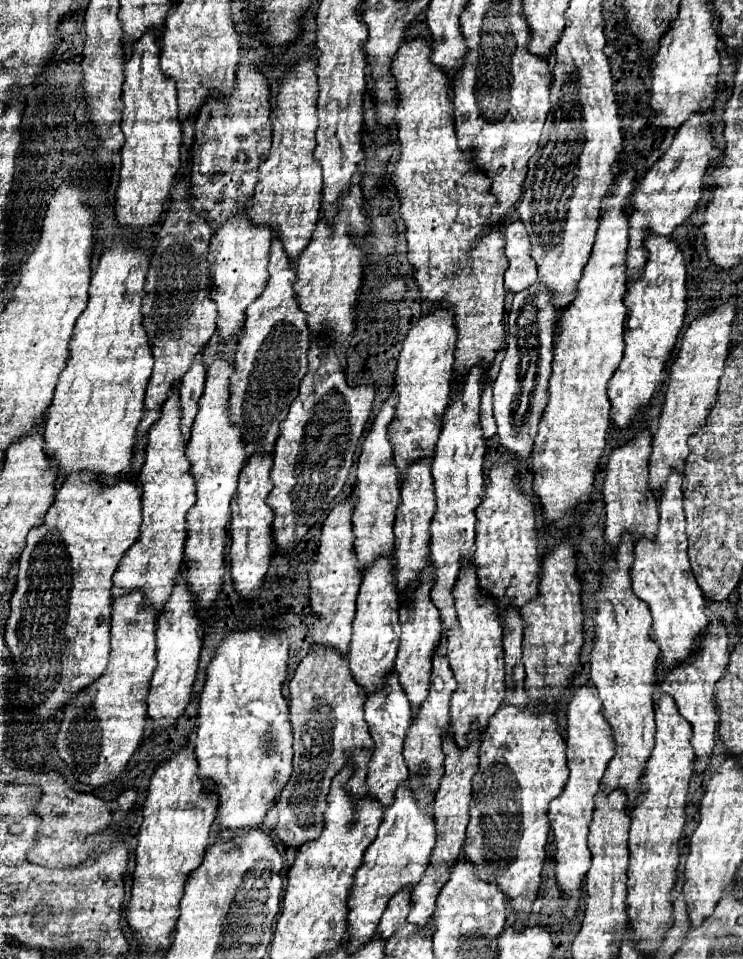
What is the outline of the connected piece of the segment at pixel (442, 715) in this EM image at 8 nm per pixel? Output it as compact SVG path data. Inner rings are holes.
M446 656L440 658L440 664L436 668L440 668L440 670L432 670L428 698L416 710L416 716L412 718L412 724L410 724L406 740L404 740L404 760L410 768L412 788L416 788L416 796L418 796L418 802L422 806L426 806L432 800L432 794L436 792L440 778L442 778L442 764L444 764L442 736L444 736L446 724L450 724L450 698L452 698L452 692L456 690L456 680L452 676L452 670L450 670ZM420 764L424 764L428 768L428 778L424 780L422 786L416 782L416 768L420 768Z

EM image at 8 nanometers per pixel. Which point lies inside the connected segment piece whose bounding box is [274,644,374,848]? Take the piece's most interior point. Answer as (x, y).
(326, 704)

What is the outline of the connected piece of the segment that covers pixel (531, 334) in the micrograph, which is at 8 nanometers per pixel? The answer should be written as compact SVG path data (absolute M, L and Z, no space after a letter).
M536 280L526 290L514 296L508 320L506 320L506 356L502 360L500 374L494 382L494 418L498 424L500 444L520 456L528 458L532 452L534 436L538 432L538 422L542 418L542 410L548 402L548 378L552 364L552 344L554 344L554 328L558 312L552 312L552 292Z

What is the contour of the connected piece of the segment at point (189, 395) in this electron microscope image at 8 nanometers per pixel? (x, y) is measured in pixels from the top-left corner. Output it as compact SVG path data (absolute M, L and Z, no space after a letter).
M202 352L196 354L196 360L192 360L192 368L184 374L182 386L180 386L180 400L182 400L182 434L184 440L190 440L190 426L196 416L196 402L202 396L204 390L204 376L206 376L206 366L202 360Z

